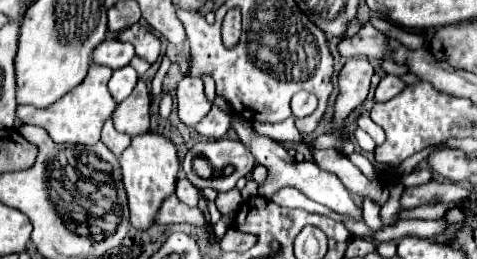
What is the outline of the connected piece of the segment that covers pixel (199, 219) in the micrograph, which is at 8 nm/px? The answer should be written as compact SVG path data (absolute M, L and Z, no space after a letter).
M175 195L167 197L167 201L163 201L161 211L157 215L157 223L163 223L163 225L171 225L171 223L191 223L191 225L197 225L197 227L205 227L207 229L205 215L197 207L191 209L191 207L183 205Z

